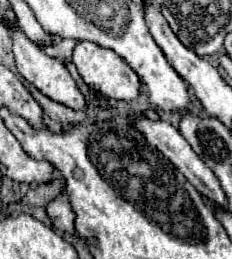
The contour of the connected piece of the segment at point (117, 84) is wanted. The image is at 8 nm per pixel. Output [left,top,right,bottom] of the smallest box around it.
[74,41,142,101]

